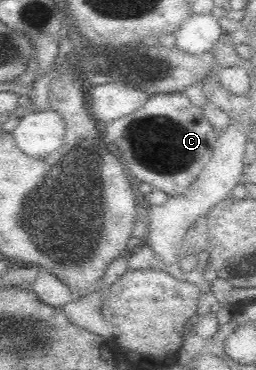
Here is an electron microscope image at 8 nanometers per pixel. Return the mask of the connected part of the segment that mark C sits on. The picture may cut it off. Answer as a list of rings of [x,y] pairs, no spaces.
[[[184,92],[152,95],[133,113],[125,114],[103,127],[103,141],[121,156],[126,163],[127,172],[136,183],[145,182],[153,186],[154,191],[163,192],[176,198],[185,195],[187,190],[201,174],[203,167],[211,160],[214,145],[219,132],[207,118],[201,106],[196,106]]]

